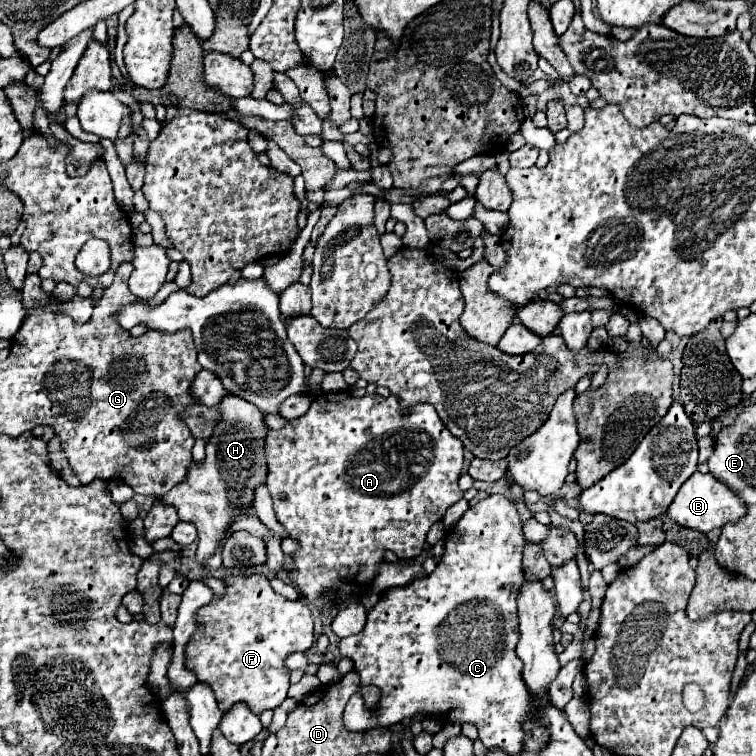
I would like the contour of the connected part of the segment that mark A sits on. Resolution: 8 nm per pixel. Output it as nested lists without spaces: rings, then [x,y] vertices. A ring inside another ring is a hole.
[[[320,393],[318,397],[314,397],[308,413],[304,413],[298,419],[288,421],[282,429],[270,429],[266,435],[266,463],[268,463],[268,491],[272,495],[274,501],[274,511],[276,511],[276,519],[284,525],[286,533],[290,539],[298,541],[298,549],[292,555],[294,563],[288,569],[292,583],[298,587],[300,597],[306,597],[316,609],[322,609],[324,603],[330,605],[330,619],[334,621],[334,617],[338,615],[338,611],[346,605],[346,597],[352,593],[364,593],[372,579],[378,575],[378,567],[384,563],[384,553],[392,551],[398,559],[414,559],[422,553],[424,545],[426,545],[426,533],[428,529],[436,523],[442,521],[446,509],[450,505],[454,505],[456,501],[462,499],[462,489],[458,487],[458,479],[460,479],[460,471],[462,471],[462,451],[464,445],[460,439],[456,439],[440,421],[438,413],[434,411],[432,405],[428,403],[420,403],[416,405],[410,415],[402,415],[400,413],[400,403],[394,395],[390,397],[380,397],[378,393],[366,393],[364,397],[354,397],[348,393]],[[342,581],[356,581],[356,585],[360,589],[338,589]]]

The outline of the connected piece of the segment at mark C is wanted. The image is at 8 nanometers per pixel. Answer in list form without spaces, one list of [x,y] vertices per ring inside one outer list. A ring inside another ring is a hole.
[[[490,495],[470,507],[456,527],[448,531],[446,551],[432,575],[416,579],[406,587],[388,589],[382,595],[378,605],[368,613],[364,631],[340,641],[340,653],[342,657],[350,657],[354,661],[362,687],[378,685],[380,689],[378,711],[372,715],[360,693],[348,701],[344,725],[350,731],[392,727],[404,717],[426,711],[428,717],[440,719],[440,723],[472,721],[478,727],[486,749],[500,747],[508,755],[522,751],[522,719],[532,713],[532,705],[536,705],[534,697],[524,687],[520,675],[522,661],[516,655],[516,595],[520,593],[520,583],[524,583],[522,549],[522,523],[514,503],[502,495]]]

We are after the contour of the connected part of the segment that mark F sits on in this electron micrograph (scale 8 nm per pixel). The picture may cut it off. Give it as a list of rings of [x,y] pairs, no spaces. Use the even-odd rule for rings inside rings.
[[[232,575],[224,585],[226,593],[214,595],[212,603],[196,613],[198,627],[186,647],[186,667],[200,683],[210,685],[222,713],[236,703],[248,703],[252,713],[260,715],[286,699],[290,673],[284,661],[290,653],[314,645],[314,619],[300,599],[288,601],[274,593],[264,575]]]

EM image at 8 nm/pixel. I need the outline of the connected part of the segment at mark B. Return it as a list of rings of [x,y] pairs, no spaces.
[[[696,471],[686,483],[684,487],[680,487],[676,499],[672,501],[672,505],[668,507],[666,515],[674,521],[678,521],[684,527],[708,533],[712,529],[720,529],[728,523],[738,523],[738,519],[742,519],[746,515],[744,501],[728,487],[724,487],[724,483],[720,483],[718,479],[714,479],[710,473],[700,473]]]

